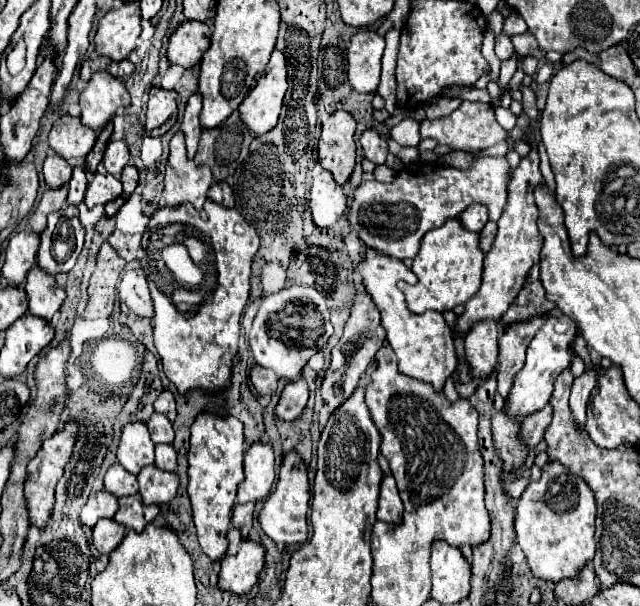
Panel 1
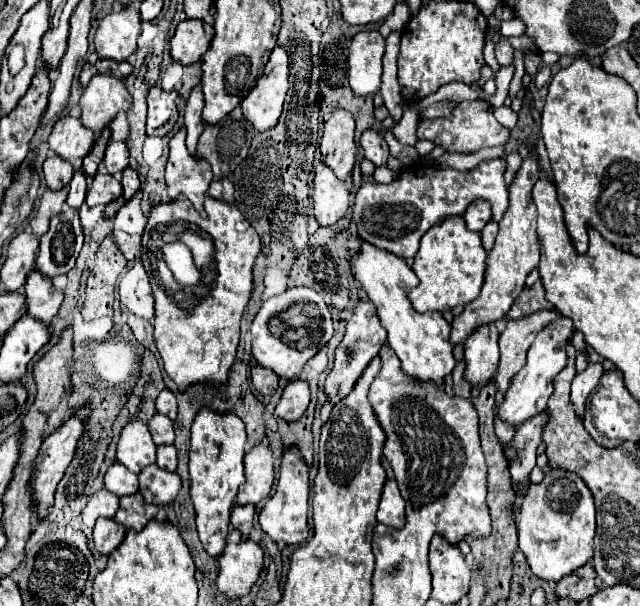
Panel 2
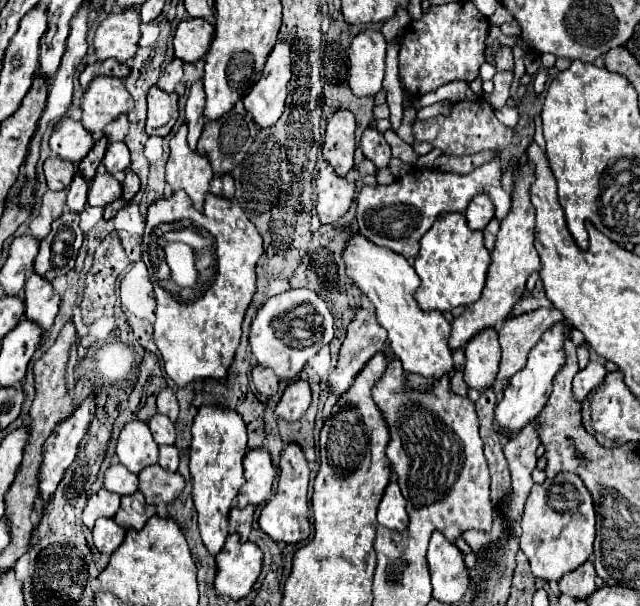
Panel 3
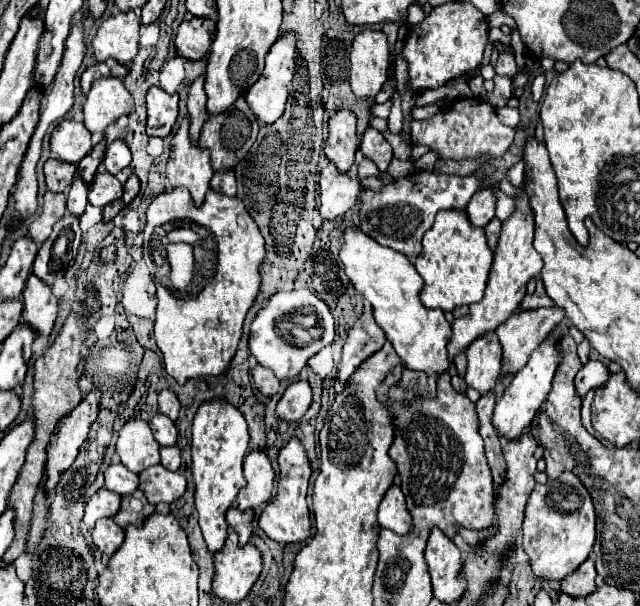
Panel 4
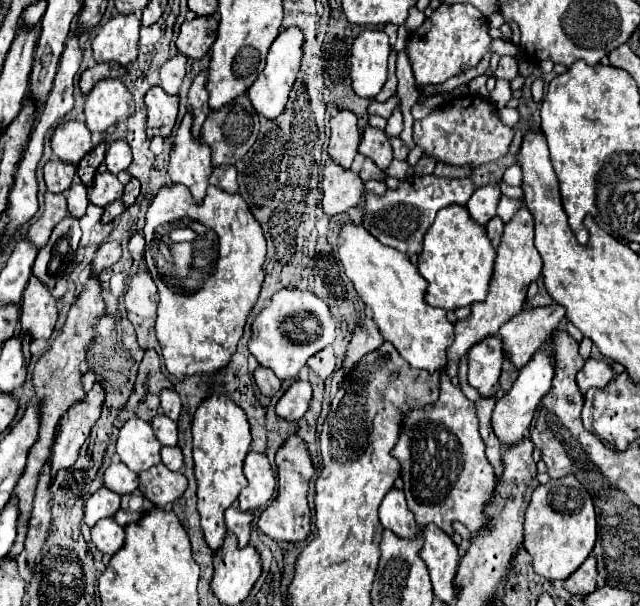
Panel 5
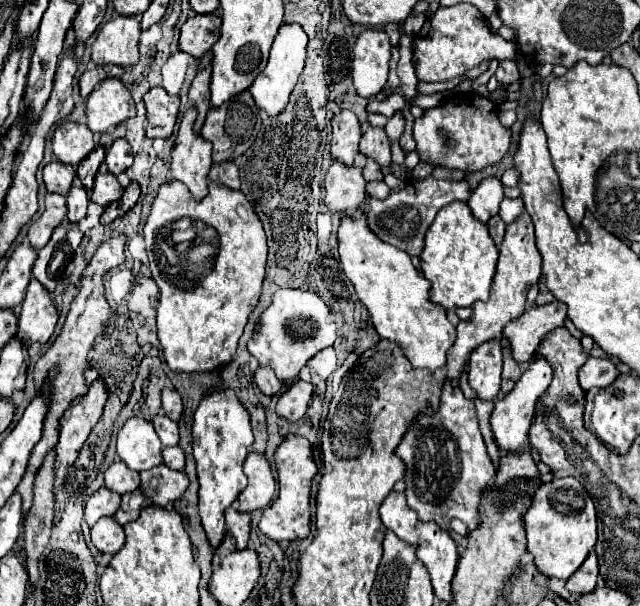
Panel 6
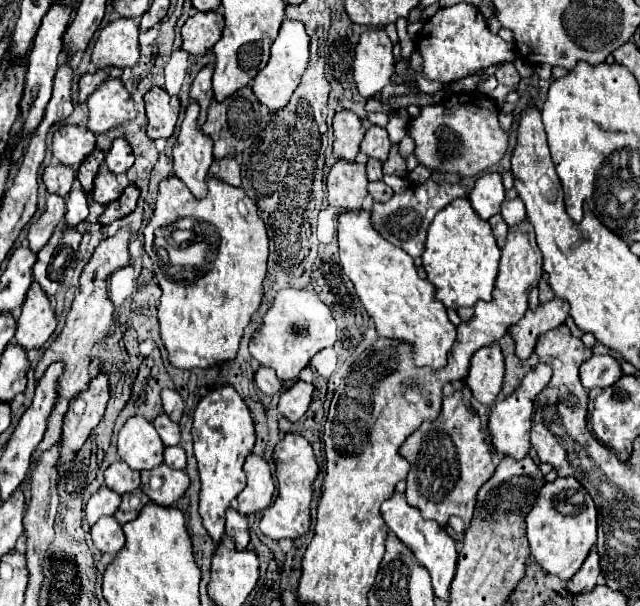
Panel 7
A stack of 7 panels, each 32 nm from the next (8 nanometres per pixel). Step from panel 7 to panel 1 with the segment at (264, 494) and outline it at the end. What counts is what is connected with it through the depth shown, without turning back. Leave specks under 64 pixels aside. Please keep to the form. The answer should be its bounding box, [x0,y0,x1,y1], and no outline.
[238,442,274,502]

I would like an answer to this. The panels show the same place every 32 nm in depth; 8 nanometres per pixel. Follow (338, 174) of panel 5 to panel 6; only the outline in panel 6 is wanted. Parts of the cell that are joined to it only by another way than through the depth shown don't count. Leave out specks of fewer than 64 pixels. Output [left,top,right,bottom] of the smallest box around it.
[324,162,366,212]

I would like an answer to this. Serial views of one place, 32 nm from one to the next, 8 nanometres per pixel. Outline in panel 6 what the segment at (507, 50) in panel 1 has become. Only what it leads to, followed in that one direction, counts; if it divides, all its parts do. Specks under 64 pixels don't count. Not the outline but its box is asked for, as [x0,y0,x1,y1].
[496,60,520,84]

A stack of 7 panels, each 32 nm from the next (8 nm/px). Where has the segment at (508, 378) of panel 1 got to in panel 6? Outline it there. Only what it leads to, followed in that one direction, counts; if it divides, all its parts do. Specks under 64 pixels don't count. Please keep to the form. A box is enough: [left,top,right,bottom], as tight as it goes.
[502,302,566,364]

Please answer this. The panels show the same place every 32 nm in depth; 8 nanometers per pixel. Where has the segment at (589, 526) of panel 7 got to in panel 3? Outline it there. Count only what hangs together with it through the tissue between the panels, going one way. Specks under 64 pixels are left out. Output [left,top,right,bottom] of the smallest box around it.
[520,472,594,580]

